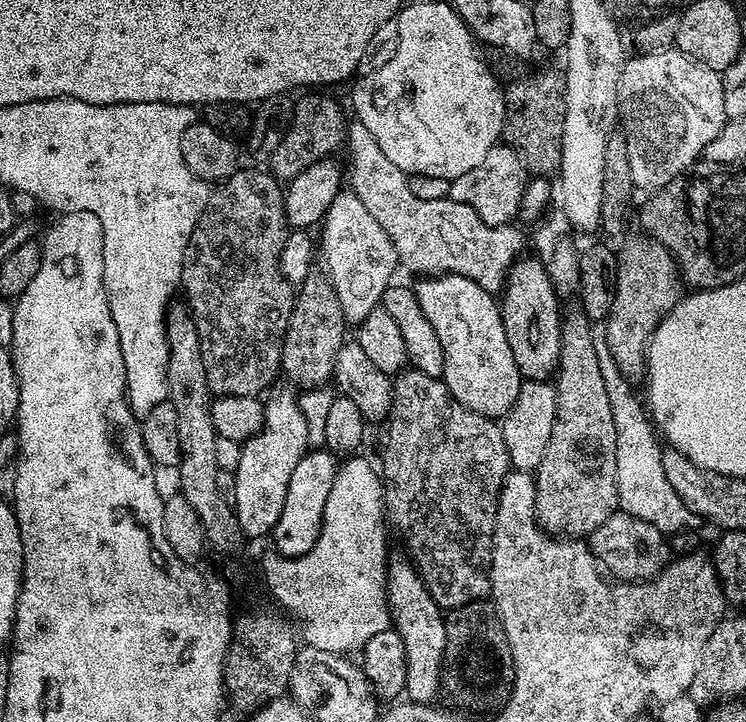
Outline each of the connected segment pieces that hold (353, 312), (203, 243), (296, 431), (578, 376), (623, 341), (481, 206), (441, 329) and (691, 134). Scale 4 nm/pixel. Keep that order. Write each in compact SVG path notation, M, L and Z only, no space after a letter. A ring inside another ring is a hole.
M342 190L334 198L322 227L324 233L318 236L318 248L321 253L324 251L326 275L341 302L345 321L365 320L374 309L381 307L384 291L393 283L395 276L392 275L398 269L394 242L390 242L390 234L378 226L378 218L366 210L362 198L351 190Z
M245 166L235 171L217 188L220 189L217 192L215 189L209 195L199 231L196 231L192 247L188 250L188 266L185 272L187 286L192 296L196 319L199 321L200 334L203 336L204 358L212 388L219 389L219 396L259 397L277 383L276 375L281 375L283 338L296 300L294 285L280 272L280 255L290 233L284 209L285 189L270 171L259 172L256 168ZM220 296L230 298L230 302L224 302Z
M277 387L267 393L269 396L263 401L264 424L256 436L242 444L241 457L234 471L237 480L235 514L238 526L248 538L267 537L276 528L278 518L282 518L282 506L286 506L286 490L290 490L290 477L294 475L294 466L298 466L298 462L310 448L307 424L299 408L297 393L291 387L285 387Z
M565 311L560 318L562 350L560 366L555 377L556 417L549 446L539 468L534 472L536 483L536 517L545 532L560 538L588 538L618 511L618 482L615 481L615 432L613 411L610 410L609 395L598 370L597 351L594 350L593 321L584 312Z
M640 234L637 240L629 239L619 249L618 257L614 304L602 331L609 340L610 354L621 374L627 378L643 377L646 372L648 339L665 314L674 310L682 298L682 277L672 253L644 234Z
M497 146L490 150L490 154L486 154L486 158L482 158L479 166L474 166L474 170L469 170L449 183L448 196L470 206L478 218L490 226L512 224L517 219L523 192L527 190L529 181L530 173L521 156L513 148Z
M425 275L417 280L420 281L414 284L414 291L418 304L430 326L434 326L438 342L442 342L442 379L450 394L454 394L462 406L478 414L505 417L518 398L522 377L514 362L514 354L510 354L510 342L506 342L497 297L465 276Z
M679 50L633 57L625 63L620 79L618 127L625 132L635 187L644 194L655 194L703 157L706 146L718 138L729 117L724 109L721 73L710 66Z

